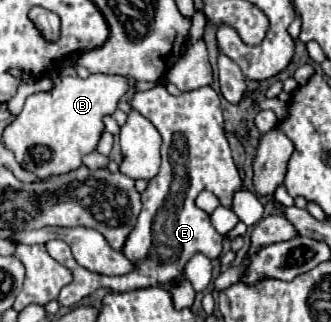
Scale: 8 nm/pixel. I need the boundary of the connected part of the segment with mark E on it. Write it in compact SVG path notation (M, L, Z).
M156 86L146 92L136 92L132 108L146 116L162 136L162 168L156 178L148 182L148 190L142 194L142 212L134 230L130 232L122 254L136 266L126 276L104 276L78 266L62 240L50 240L46 244L48 254L72 272L72 282L60 290L58 302L72 306L98 288L112 292L130 292L136 288L148 288L158 284L174 284L182 278L184 266L194 254L204 254L216 260L222 252L224 236L214 230L208 214L196 208L194 200L202 190L214 192L222 206L230 208L232 194L242 186L240 172L232 160L228 140L224 136L224 118L218 94L210 88L198 88L184 92L182 96L170 96L164 86Z

